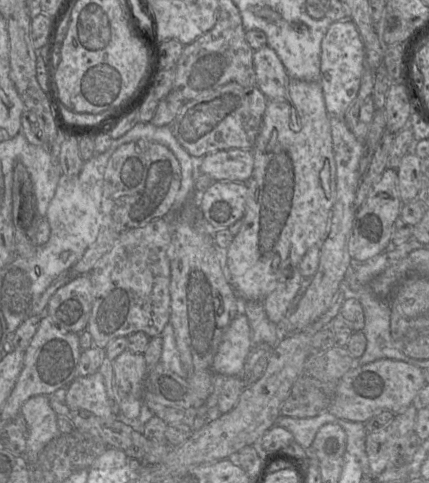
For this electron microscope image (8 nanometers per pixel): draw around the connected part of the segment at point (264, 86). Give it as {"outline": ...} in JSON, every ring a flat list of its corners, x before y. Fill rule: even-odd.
{"outline":[[268,45,255,50,253,64,257,78,256,86,268,100,284,97,291,78,277,53]]}

